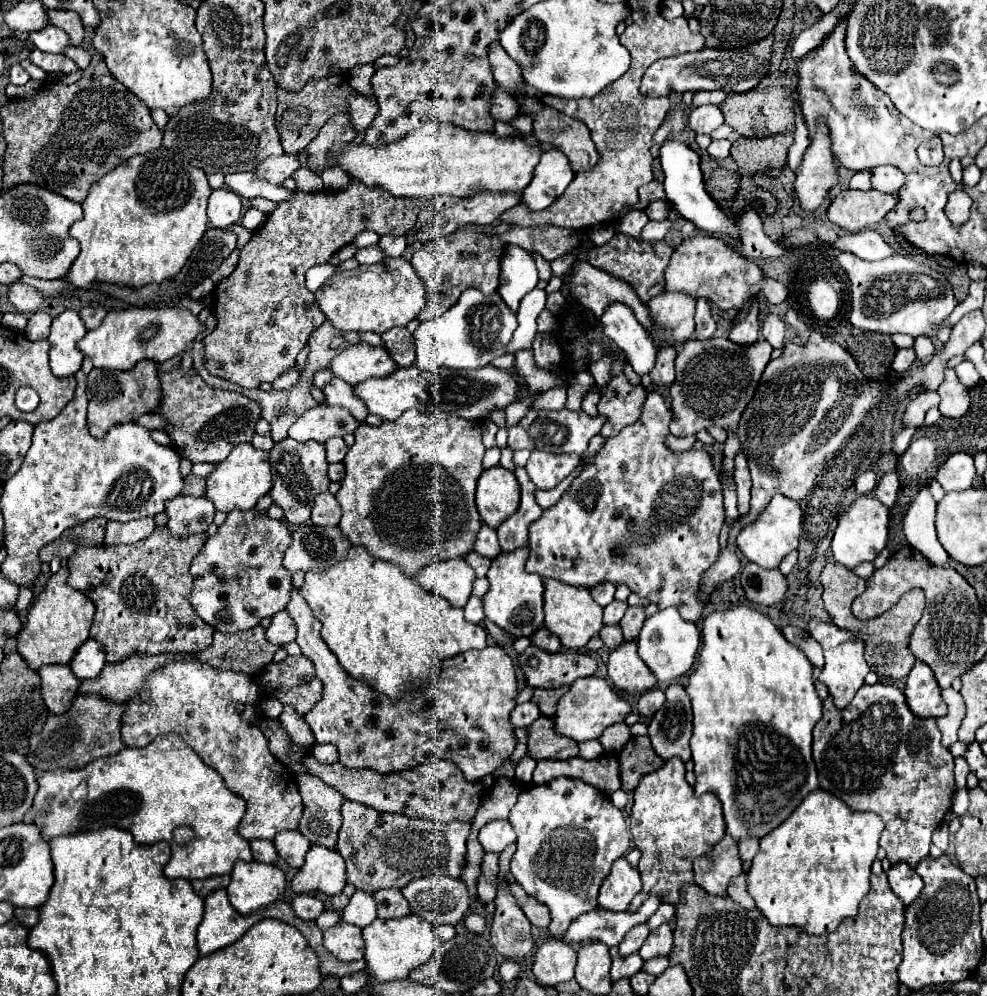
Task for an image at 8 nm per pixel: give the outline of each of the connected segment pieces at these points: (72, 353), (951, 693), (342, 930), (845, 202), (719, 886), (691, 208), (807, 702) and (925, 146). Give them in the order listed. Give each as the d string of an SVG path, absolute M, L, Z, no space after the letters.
M65 310L51 324L49 334L49 366L57 378L73 376L83 362L83 354L77 350L77 342L87 334L81 316L75 310Z
M953 688L943 690L941 696L943 696L943 702L947 704L949 712L947 712L947 716L937 718L937 726L939 726L941 734L943 734L943 740L941 740L943 746L949 748L951 744L957 742L957 728L961 726L961 722L965 718L965 702L963 702L961 694L955 692Z
M339 922L333 928L323 932L323 946L327 948L329 954L333 954L341 962L355 962L363 958L363 936L361 928Z
M843 190L829 204L827 218L849 232L859 232L869 224L881 222L895 202L895 196L875 190Z
M729 836L717 842L709 852L693 860L695 884L705 888L713 896L725 896L725 888L731 878L745 874L739 858L739 844L733 844Z
M667 138L659 150L659 160L665 172L665 192L667 192L667 200L677 208L677 212L693 222L699 230L705 232L719 232L719 234L729 234L729 236L739 236L737 228L735 228L735 218L727 218L719 206L711 200L711 196L707 194L705 186L703 186L703 174L699 168L699 154L685 142L675 140L675 138Z
M737 606L737 608L725 610L725 612L713 612L703 620L699 658L697 658L695 668L687 676L685 690L687 690L687 694L691 698L691 706L693 706L693 726L695 728L693 728L693 738L691 738L691 750L693 750L695 776L697 776L697 784L695 784L697 796L705 794L705 792L713 792L719 796L719 800L723 804L725 822L727 822L727 834L731 834L735 840L747 838L751 834L753 836L769 834L783 820L789 818L789 814L801 804L801 800L809 792L819 788L815 762L811 758L811 732L813 732L813 726L821 718L821 700L819 700L815 686L813 686L813 666L809 664L809 660L803 656L803 652L797 646L793 646L791 642L785 640L781 630L765 614L757 612L751 606Z
M933 136L931 140L923 142L917 148L917 154L919 154L921 164L925 164L925 166L937 166L937 164L941 164L941 160L943 160L943 144L941 144L941 138L939 136Z

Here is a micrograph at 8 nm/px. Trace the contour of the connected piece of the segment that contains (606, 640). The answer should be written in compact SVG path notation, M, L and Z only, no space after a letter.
M603 626L601 632L599 632L603 644L611 650L615 650L617 646L623 644L623 634L621 634L621 628L619 626Z

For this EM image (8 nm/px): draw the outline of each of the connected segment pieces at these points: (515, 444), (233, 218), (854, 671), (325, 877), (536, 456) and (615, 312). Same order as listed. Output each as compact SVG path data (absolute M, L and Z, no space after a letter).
M513 426L511 430L509 430L509 442L507 442L507 446L515 452L515 450L523 450L523 448L533 448L533 444L531 444L533 440L527 436L527 432L521 428L521 426Z
M221 188L213 190L209 196L209 206L207 206L207 218L209 226L213 228L227 228L235 224L241 216L241 200L235 192Z
M811 620L809 622L809 634L823 646L825 650L825 666L819 674L819 682L823 682L829 690L829 694L833 696L833 702L837 706L837 710L845 708L849 704L849 700L853 700L855 692L865 684L865 676L869 672L869 666L863 658L863 650L865 644L861 638L853 636L851 632L837 628L833 622L821 622L821 620Z
M311 846L305 858L305 866L291 882L295 894L323 892L327 896L341 894L345 886L345 862L339 852L323 846Z
M539 450L531 452L527 460L527 474L539 490L551 490L565 480L581 462L581 456L553 456Z
M621 302L609 304L601 316L601 324L603 334L613 340L619 350L625 352L627 362L639 376L647 374L653 368L657 350L653 348L645 328L637 322L629 306Z

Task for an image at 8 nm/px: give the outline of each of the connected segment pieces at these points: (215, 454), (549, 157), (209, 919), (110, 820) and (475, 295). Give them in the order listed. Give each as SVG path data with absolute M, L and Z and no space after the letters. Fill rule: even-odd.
M181 366L169 374L159 374L159 380L163 390L163 404L159 414L167 416L169 424L165 432L171 436L173 446L181 458L191 462L219 464L237 444L251 442L261 412L257 402L245 398L239 392L209 388L195 372L191 378L187 378L183 376Z
M547 148L541 156L541 162L535 168L533 182L521 194L519 204L525 204L529 210L549 208L573 180L573 172L565 154L557 148Z
M225 890L209 894L205 898L203 922L197 928L199 954L205 956L233 944L257 920L259 916L239 916L239 912L229 904Z
M165 734L155 738L145 748L125 748L117 756L99 758L87 764L81 770L63 770L57 768L53 772L43 772L37 778L39 790L33 802L33 824L43 832L45 838L87 830L99 830L101 826L117 826L129 830L139 844L155 844L155 842L169 842L171 844L171 860L167 864L167 878L169 880L205 880L213 876L231 874L233 864L237 860L251 862L251 844L239 834L239 824L245 816L245 800L233 794L225 784L223 778L207 766L195 752L181 740L181 736ZM85 786L83 796L75 796L77 788ZM177 826L191 826L195 830L195 840L189 846L179 846L173 842L173 830Z
M467 290L457 304L441 316L421 322L413 332L417 356L415 366L419 370L437 370L441 366L453 370L477 370L491 364L495 358L507 354L507 344L517 330L517 314L501 300L497 292L483 294L479 290Z

